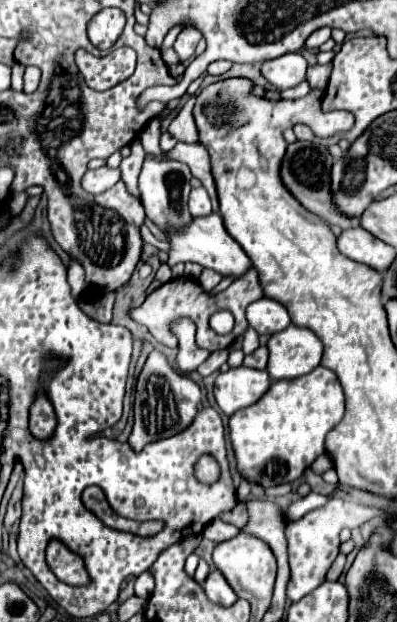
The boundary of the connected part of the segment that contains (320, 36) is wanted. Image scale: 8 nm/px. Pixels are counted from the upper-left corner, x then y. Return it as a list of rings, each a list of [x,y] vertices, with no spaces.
[[[321,27],[321,29],[313,31],[313,33],[307,37],[305,47],[309,47],[309,49],[317,49],[317,47],[323,45],[329,37],[331,37],[331,29],[329,29],[329,27]]]

